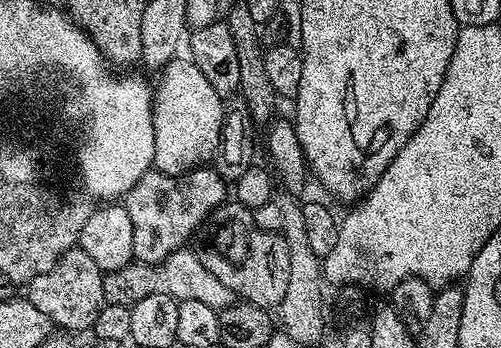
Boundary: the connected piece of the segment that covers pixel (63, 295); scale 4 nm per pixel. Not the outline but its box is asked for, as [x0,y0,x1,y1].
[26,247,106,331]

